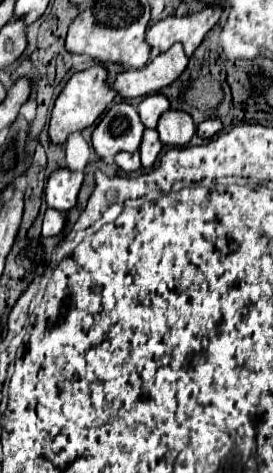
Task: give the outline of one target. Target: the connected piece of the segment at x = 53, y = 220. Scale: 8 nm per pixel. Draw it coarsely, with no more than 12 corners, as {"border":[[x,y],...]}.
{"border":[[46,209],[42,235],[58,235],[64,227],[64,213]]}

